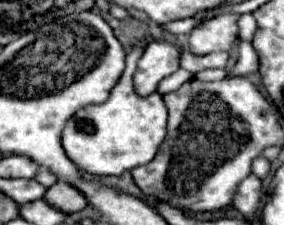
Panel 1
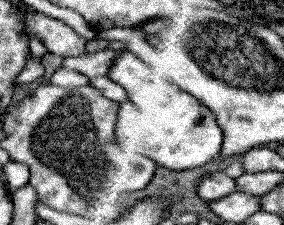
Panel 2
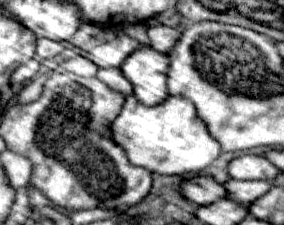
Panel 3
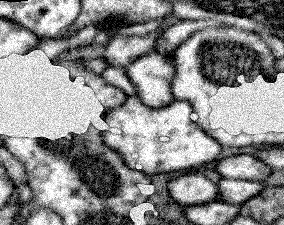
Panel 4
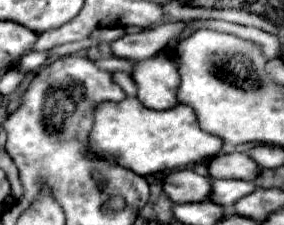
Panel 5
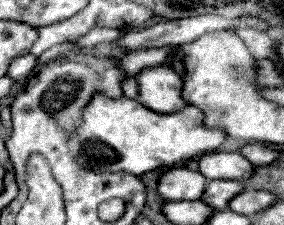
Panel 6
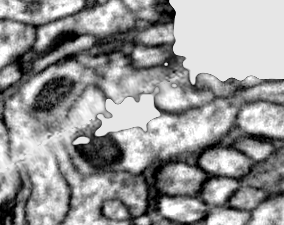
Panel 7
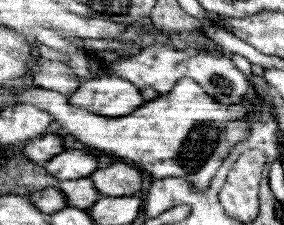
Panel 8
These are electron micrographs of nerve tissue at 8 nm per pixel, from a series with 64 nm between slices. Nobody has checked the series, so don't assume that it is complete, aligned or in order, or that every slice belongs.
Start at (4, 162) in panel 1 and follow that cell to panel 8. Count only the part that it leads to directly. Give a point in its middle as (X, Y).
(70, 165)

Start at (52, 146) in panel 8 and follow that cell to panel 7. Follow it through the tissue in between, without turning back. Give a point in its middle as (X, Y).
(259, 150)

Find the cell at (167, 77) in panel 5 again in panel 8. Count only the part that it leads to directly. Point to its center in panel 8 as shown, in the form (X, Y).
(110, 96)

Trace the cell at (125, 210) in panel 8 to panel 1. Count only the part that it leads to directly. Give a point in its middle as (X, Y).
(35, 212)

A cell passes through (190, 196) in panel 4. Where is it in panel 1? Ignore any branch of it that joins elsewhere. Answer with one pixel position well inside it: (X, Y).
(62, 196)

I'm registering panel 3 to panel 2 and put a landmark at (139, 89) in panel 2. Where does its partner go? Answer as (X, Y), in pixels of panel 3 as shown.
(140, 81)

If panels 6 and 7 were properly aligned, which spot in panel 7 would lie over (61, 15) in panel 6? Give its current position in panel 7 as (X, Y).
(56, 18)

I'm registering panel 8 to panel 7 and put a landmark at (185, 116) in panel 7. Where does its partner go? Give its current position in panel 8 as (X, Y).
(103, 119)

